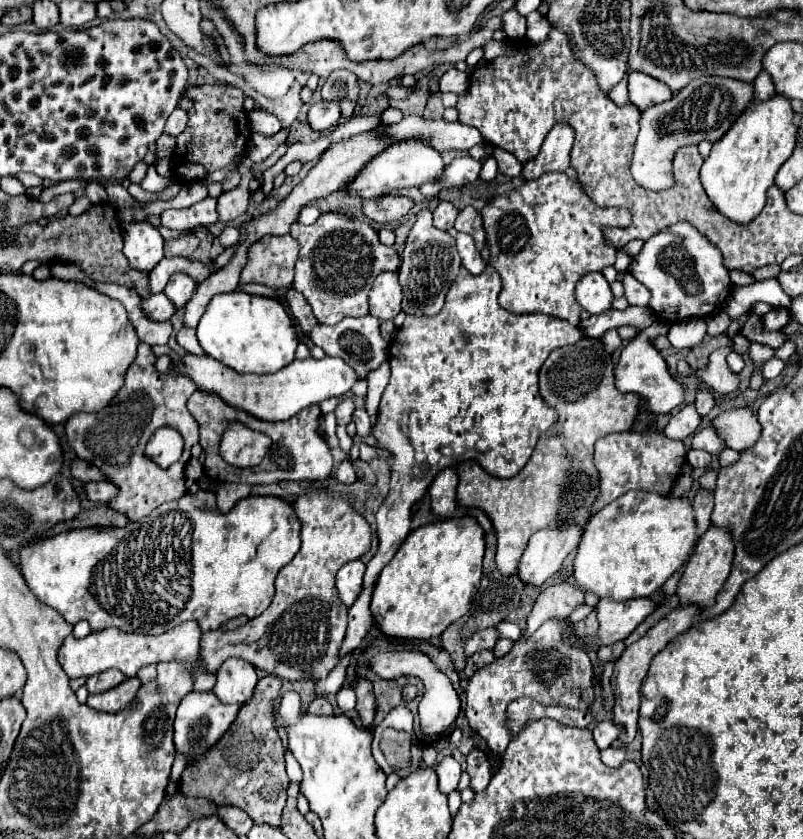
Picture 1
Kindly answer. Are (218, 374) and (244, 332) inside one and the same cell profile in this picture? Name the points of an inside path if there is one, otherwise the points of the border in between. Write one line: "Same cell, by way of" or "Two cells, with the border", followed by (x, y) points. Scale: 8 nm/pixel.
Two cells, with the border (208, 355), (215, 358), (215, 360), (220, 360), (226, 367), (232, 368), (239, 374), (258, 375), (278, 372), (296, 359)

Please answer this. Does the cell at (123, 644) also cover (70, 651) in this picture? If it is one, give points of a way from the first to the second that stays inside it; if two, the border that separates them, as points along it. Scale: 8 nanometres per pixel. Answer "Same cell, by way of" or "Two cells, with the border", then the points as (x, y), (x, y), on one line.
Same cell, by way of (97, 654)

